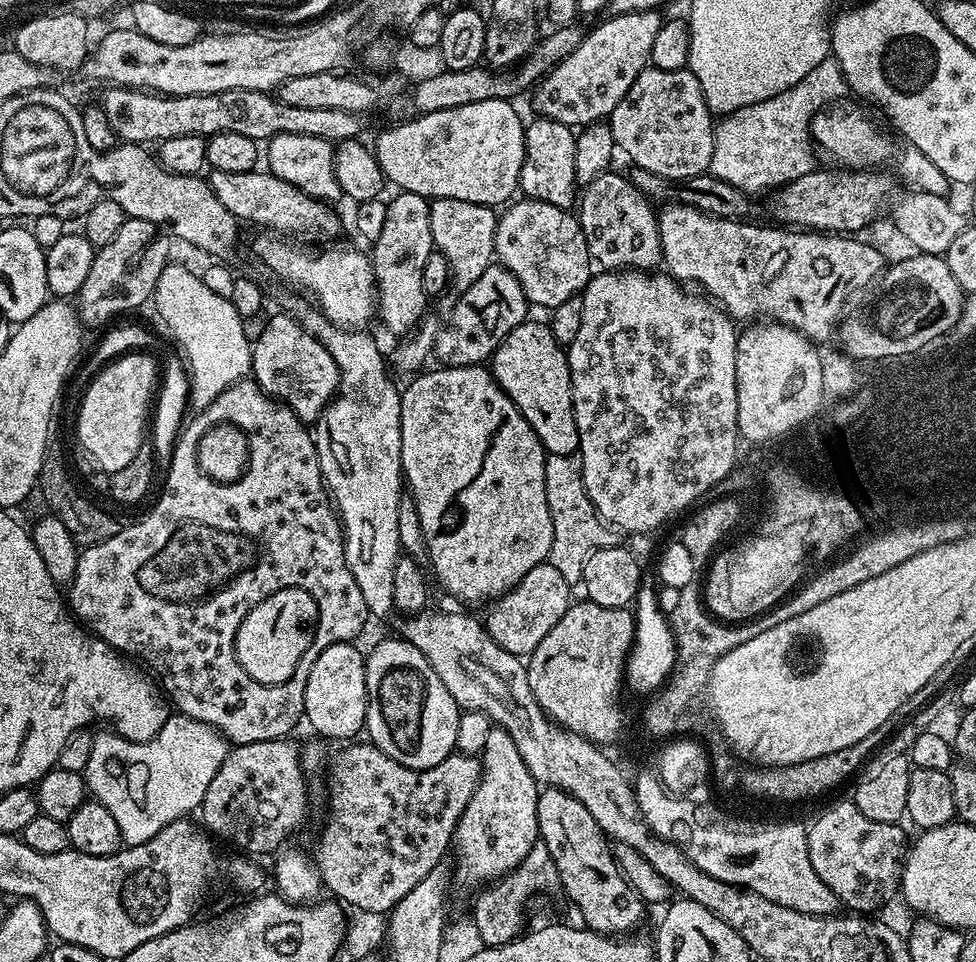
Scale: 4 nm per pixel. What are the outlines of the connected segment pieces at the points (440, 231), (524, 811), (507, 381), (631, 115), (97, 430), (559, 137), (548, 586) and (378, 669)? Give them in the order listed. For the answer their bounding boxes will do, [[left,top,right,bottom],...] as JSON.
[[429,198,497,293],[451,727,540,886],[490,318,579,455],[608,66,714,180],[74,350,158,474],[519,118,578,210],[483,562,573,658],[364,639,462,768]]

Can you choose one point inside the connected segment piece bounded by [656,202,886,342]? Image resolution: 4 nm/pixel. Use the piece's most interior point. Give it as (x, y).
(803, 279)

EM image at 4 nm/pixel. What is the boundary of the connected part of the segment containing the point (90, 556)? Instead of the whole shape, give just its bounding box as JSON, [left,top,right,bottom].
[66,378,370,745]

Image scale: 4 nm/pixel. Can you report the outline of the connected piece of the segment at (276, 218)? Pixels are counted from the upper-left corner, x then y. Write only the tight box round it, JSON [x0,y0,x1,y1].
[206,170,340,242]

